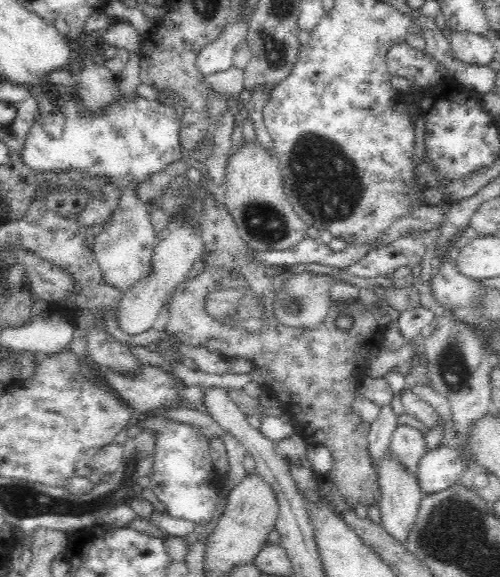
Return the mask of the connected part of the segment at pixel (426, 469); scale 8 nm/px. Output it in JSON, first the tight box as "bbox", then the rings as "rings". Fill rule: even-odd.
{"bbox":[417,445,464,494],"rings":[[[440,445],[421,458],[417,471],[420,489],[424,494],[433,494],[448,489],[459,481],[464,462],[454,448]]]}

